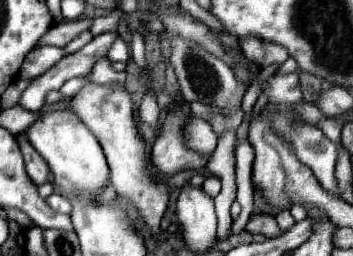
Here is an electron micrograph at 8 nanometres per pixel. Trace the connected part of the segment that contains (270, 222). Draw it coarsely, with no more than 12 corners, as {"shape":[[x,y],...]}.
{"shape":[[272,214],[248,220],[246,232],[264,234],[268,238],[280,236]]}

